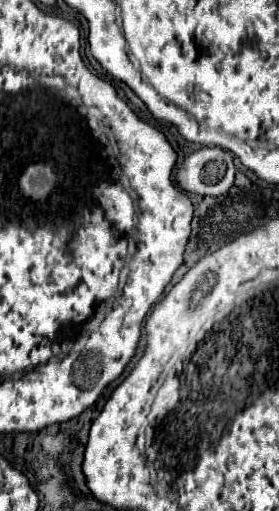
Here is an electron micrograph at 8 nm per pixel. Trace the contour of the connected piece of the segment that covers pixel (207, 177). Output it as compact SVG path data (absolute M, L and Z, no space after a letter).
M202 147L188 155L178 167L176 183L186 193L222 195L234 183L232 155L220 147Z

